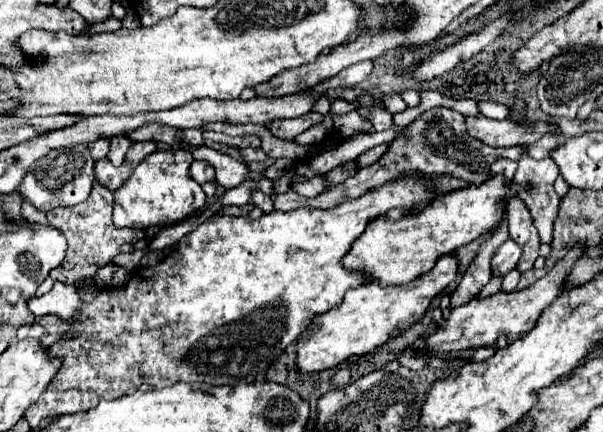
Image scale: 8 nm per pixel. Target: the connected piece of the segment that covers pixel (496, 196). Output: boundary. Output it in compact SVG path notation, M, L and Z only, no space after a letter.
M497 174L479 186L439 194L423 212L405 214L401 210L393 210L393 216L379 216L367 226L363 236L355 240L347 258L343 258L343 266L359 270L371 280L379 278L383 286L407 284L427 274L441 256L451 254L477 240L481 234L495 230L503 220L505 202L515 198L521 190L527 190L527 186L505 182L503 174Z

